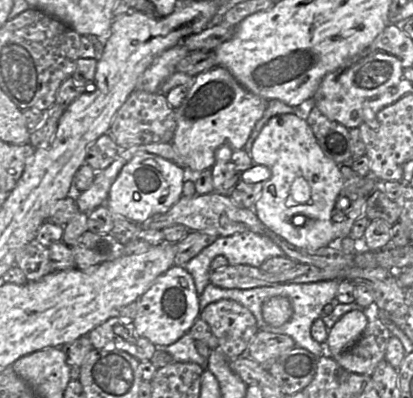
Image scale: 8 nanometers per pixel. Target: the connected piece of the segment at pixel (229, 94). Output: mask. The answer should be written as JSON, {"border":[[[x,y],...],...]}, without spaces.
{"border":[[[217,65],[195,76],[181,105],[175,109],[176,129],[171,144],[181,157],[183,167],[200,173],[213,167],[216,153],[220,148],[241,150],[254,125],[263,116],[268,102],[268,100],[246,90],[224,67]]]}

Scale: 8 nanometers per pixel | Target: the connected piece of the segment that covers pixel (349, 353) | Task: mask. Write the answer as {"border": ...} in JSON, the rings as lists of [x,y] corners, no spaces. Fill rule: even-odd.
{"border":[[[374,301],[365,308],[367,326],[361,338],[350,349],[334,357],[344,370],[371,377],[377,365],[385,359],[391,333],[379,319],[379,312]]]}

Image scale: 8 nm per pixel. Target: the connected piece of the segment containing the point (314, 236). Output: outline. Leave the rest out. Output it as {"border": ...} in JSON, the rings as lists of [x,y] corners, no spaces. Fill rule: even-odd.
{"border":[[[294,113],[278,114],[271,117],[256,137],[251,147],[250,157],[252,165],[265,166],[270,170],[270,177],[263,182],[261,194],[253,206],[253,211],[258,219],[274,233],[296,247],[317,250],[329,246],[337,238],[335,237],[332,214],[343,188],[343,179],[340,166],[324,154],[307,121]],[[297,178],[304,178],[310,186],[310,199],[303,204],[295,202],[290,195],[290,186]],[[298,214],[306,218],[305,223],[301,226],[295,226],[292,223],[293,217]]]}

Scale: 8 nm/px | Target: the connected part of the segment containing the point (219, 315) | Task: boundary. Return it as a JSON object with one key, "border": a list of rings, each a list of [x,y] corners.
{"border":[[[234,300],[210,303],[200,317],[210,327],[218,340],[218,349],[228,360],[241,356],[259,331],[254,315]]]}

